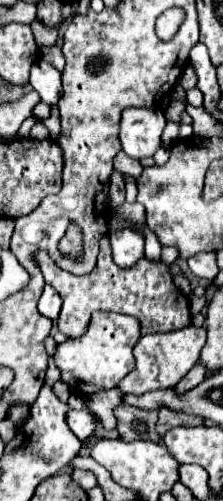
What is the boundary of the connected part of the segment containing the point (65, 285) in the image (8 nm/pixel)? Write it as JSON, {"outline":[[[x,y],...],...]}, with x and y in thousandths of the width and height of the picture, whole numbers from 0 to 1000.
{"outline":[[[484,473],[448,477],[439,529],[422,533],[422,541],[368,553],[341,553],[269,537],[197,501],[170,501],[161,513],[170,513],[161,525],[179,529],[206,565],[233,569],[287,601],[269,633],[260,633],[260,657],[296,673],[323,673],[323,677],[359,673],[386,661],[422,621],[520,621],[520,625],[610,633],[628,641],[628,669],[744,665],[744,661],[789,661],[852,649],[852,601],[807,577],[789,577],[753,545],[753,529],[726,521],[628,517],[583,541],[547,541],[502,521]]]}

